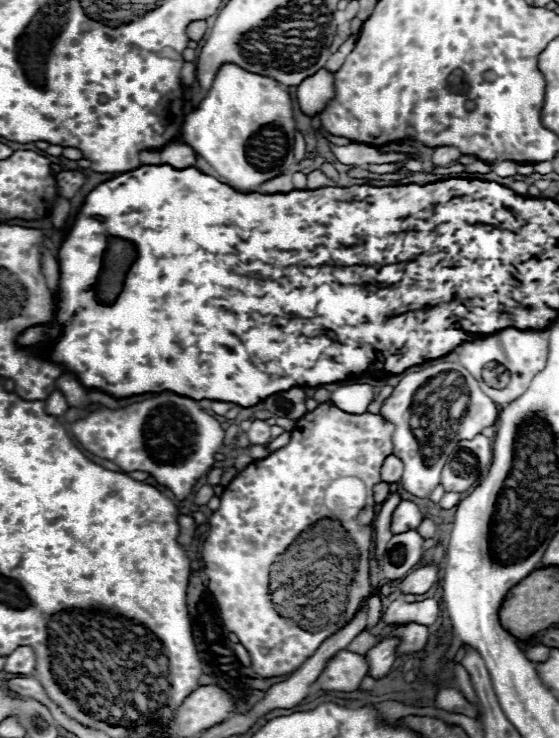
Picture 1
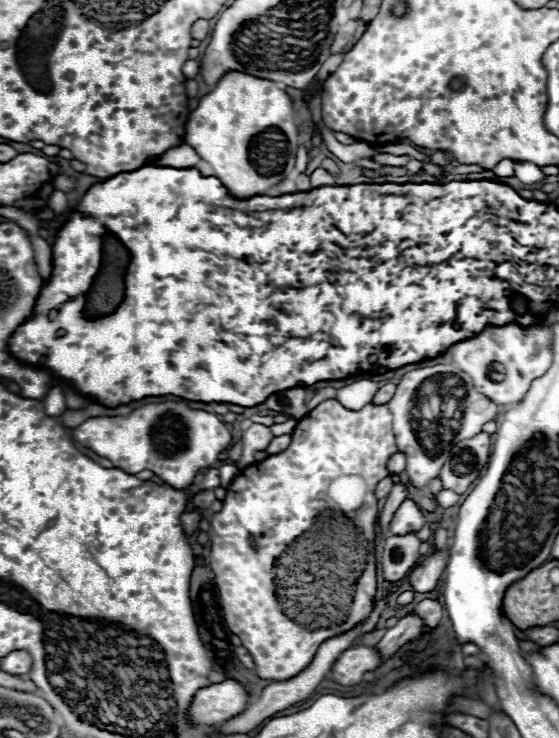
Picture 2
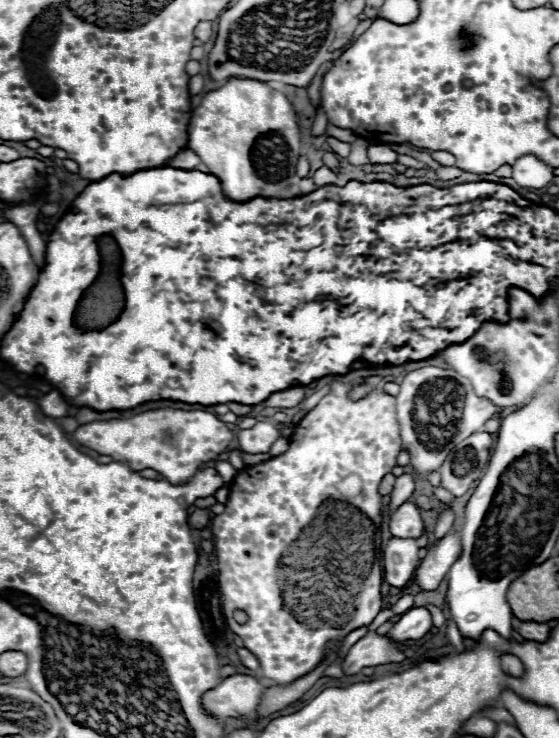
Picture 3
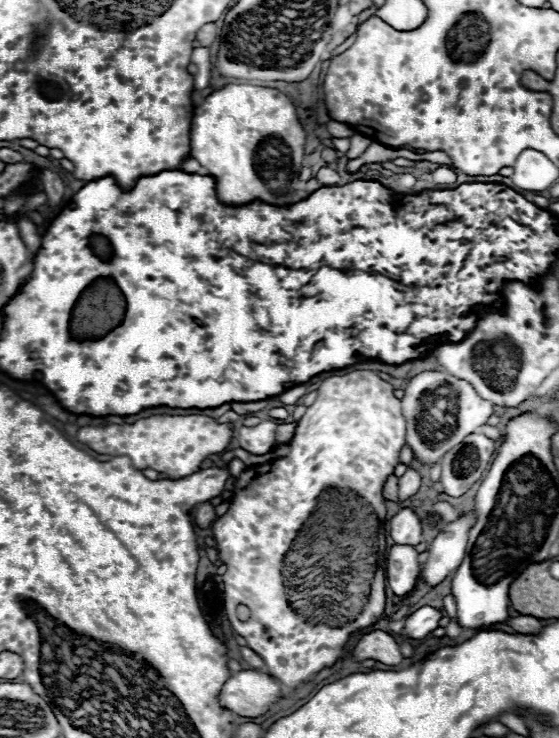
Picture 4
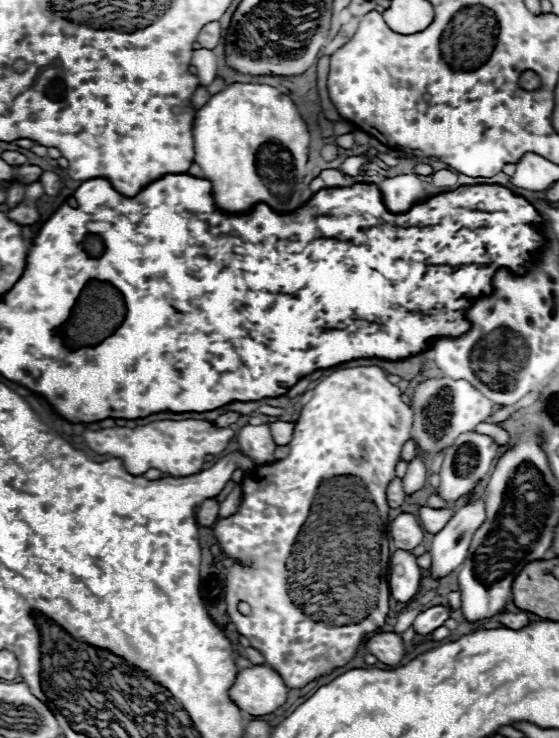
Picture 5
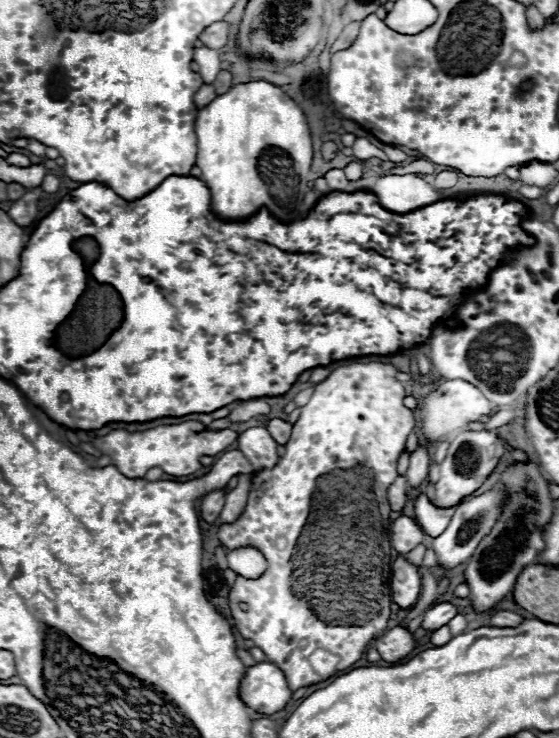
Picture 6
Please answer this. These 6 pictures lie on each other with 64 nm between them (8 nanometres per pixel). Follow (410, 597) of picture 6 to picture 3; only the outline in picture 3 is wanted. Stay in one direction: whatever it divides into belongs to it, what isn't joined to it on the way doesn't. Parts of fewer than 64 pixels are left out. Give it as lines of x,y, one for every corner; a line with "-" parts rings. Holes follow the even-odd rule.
390,538
384,548
384,578
394,588
404,588
416,574
420,564
416,540

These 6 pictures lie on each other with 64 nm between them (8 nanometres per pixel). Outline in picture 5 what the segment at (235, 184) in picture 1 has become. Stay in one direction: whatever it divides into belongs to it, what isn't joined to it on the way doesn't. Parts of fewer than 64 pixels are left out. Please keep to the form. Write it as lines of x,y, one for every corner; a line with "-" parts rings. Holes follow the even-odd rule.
232,84
226,90
214,94
194,118
194,162
202,168
204,178
212,182
214,202
224,212
248,212
256,204
264,202
274,212
290,214
302,202
300,194
304,188
306,162
310,134
302,120
296,104
268,84

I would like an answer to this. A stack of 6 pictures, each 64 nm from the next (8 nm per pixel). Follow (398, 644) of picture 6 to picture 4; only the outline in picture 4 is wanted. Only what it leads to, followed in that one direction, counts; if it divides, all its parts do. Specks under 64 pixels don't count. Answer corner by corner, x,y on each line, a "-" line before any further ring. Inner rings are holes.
374,630
366,636
362,636
358,640
358,644
354,646
354,656
358,660
372,658
372,660
378,660
378,662
390,664
390,666
398,664
404,658
400,654
400,646
394,640
394,636
388,632
382,632
382,630

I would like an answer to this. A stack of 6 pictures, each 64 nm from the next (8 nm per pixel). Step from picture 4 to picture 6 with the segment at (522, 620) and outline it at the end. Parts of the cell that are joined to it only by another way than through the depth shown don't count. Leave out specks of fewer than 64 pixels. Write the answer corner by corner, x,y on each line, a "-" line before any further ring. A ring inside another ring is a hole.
496,610
490,614
490,626
502,626
502,628
514,628
522,622
522,616
510,612
510,610

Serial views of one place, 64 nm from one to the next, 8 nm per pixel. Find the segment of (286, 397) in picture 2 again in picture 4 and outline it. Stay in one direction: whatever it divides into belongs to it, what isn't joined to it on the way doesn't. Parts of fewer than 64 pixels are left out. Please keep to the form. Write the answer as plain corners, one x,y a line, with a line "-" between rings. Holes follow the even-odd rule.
298,384
298,386
294,386
294,388
286,390
286,392
282,392
280,396
276,396
276,400
284,402
284,404
296,404
306,392
308,392
308,384

